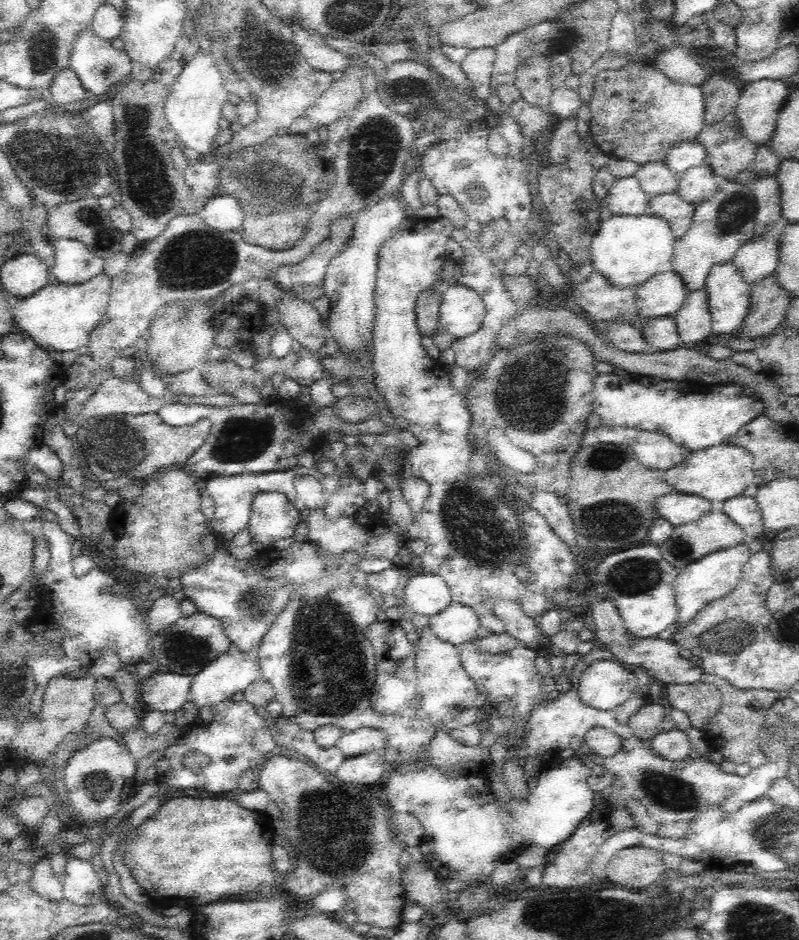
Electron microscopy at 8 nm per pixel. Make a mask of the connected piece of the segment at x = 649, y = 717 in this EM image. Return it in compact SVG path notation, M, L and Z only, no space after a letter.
M658 698L652 704L642 705L632 716L630 716L629 727L633 730L637 741L650 740L661 733L660 723L668 714L666 704Z

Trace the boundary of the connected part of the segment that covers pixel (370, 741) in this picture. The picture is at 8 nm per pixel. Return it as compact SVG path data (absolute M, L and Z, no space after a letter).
M362 727L345 732L335 744L344 753L345 758L369 752L381 755L385 751L386 733L378 728Z

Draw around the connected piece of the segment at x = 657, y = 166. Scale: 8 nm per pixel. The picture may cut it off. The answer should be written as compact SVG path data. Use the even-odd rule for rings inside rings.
M664 161L639 165L634 177L650 197L677 192L678 174L672 172Z

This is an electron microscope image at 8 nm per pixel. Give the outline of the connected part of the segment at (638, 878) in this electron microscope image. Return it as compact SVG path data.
M630 847L619 850L608 860L604 871L608 880L632 890L658 883L665 872L663 852L655 848Z

